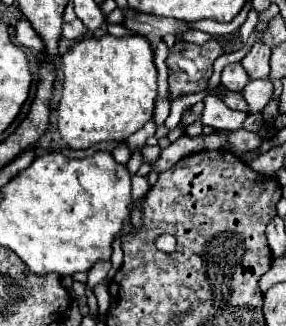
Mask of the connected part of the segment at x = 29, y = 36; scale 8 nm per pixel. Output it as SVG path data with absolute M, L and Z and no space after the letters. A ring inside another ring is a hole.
M20 19L16 23L16 41L24 47L30 47L30 49L36 49L36 47L44 47L42 45L42 39L34 33L32 25L26 21L26 19Z

